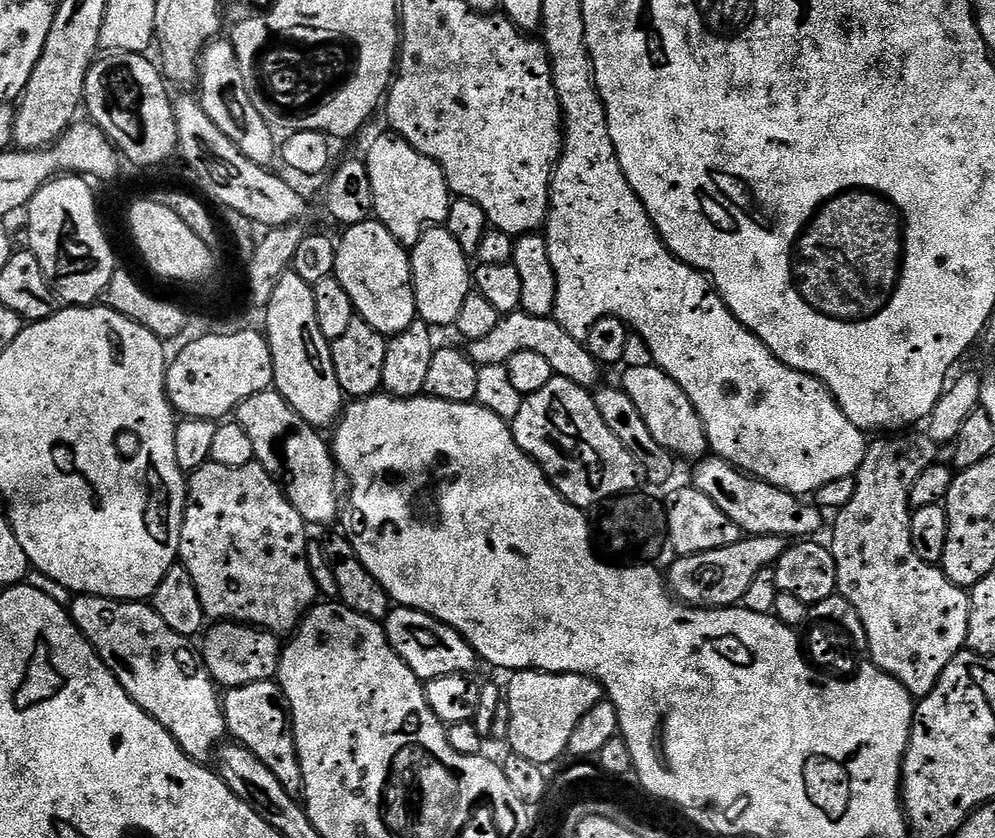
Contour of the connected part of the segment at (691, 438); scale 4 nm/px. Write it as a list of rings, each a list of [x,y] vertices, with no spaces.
[[[655,364],[624,368],[622,374],[624,374],[623,390],[630,398],[630,402],[638,406],[638,414],[646,418],[646,426],[650,426],[650,434],[654,434],[654,442],[658,442],[658,446],[662,446],[677,458],[685,458],[684,456],[700,458],[709,451],[702,418],[698,410],[694,410],[690,398],[678,386],[678,382],[674,382],[674,378],[667,376]]]

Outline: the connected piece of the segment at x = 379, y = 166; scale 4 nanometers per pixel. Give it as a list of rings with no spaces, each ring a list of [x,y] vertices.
[[[395,134],[387,135],[378,137],[366,155],[370,190],[374,190],[372,210],[375,219],[384,224],[400,244],[411,246],[420,241],[425,230],[447,221],[448,183],[438,165],[410,146],[410,142]]]

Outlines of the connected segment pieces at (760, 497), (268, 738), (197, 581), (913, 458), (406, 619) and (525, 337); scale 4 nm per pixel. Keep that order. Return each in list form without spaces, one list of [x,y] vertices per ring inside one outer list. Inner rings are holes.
[[[705,455],[697,459],[695,464],[696,468],[691,469],[691,487],[702,490],[702,494],[717,503],[718,510],[722,510],[730,522],[737,524],[741,533],[750,536],[812,538],[824,524],[820,517],[821,509],[815,503],[805,502],[801,497],[791,496],[786,490],[767,484],[765,480],[758,480],[718,455]]]
[[[275,679],[250,682],[246,686],[227,689],[223,693],[224,721],[228,736],[237,744],[245,744],[270,769],[270,774],[286,786],[293,794],[304,787],[302,766],[296,749],[296,739],[292,729],[292,711],[288,699]]]
[[[209,462],[202,465],[198,471],[191,473],[187,486],[190,503],[188,511],[184,513],[178,560],[186,570],[190,570],[190,578],[194,578],[194,586],[198,590],[198,598],[202,602],[205,617],[216,622],[239,622],[277,634],[285,634],[284,632],[288,631],[291,633],[304,619],[308,609],[313,607],[318,600],[316,597],[316,580],[312,577],[311,566],[308,565],[308,531],[310,528],[302,518],[302,514],[288,501],[288,495],[284,493],[283,488],[273,478],[272,473],[255,462],[237,468]]]
[[[892,434],[887,438],[876,438],[876,440],[867,445],[864,461],[858,473],[858,483],[854,498],[850,498],[850,502],[846,507],[839,509],[835,513],[836,529],[832,532],[832,540],[830,539],[830,547],[834,554],[834,562],[838,566],[838,582],[836,590],[839,595],[845,596],[850,602],[850,606],[854,606],[854,610],[858,610],[858,618],[862,618],[862,626],[866,626],[866,638],[868,646],[867,655],[872,655],[871,663],[877,668],[881,668],[886,674],[890,674],[898,682],[902,682],[902,686],[906,686],[906,690],[913,698],[923,698],[929,696],[934,690],[934,686],[938,682],[938,678],[942,674],[942,670],[946,670],[946,666],[950,666],[959,652],[965,651],[967,640],[970,640],[968,631],[968,623],[970,622],[970,614],[972,613],[972,602],[969,593],[965,589],[960,588],[954,582],[950,582],[950,578],[946,578],[943,567],[927,564],[922,562],[922,558],[918,558],[918,554],[914,554],[914,542],[910,542],[910,522],[912,521],[913,509],[910,507],[910,494],[914,482],[918,482],[918,478],[922,478],[922,474],[933,464],[937,463],[938,445],[931,435],[924,436],[908,436],[912,434]]]
[[[396,606],[389,612],[383,625],[390,646],[398,654],[398,658],[402,658],[406,666],[410,666],[412,673],[421,682],[442,678],[446,674],[475,673],[478,657],[472,649],[472,643],[458,630],[454,630],[448,624],[443,624],[430,614],[419,612],[416,608]]]
[[[522,310],[509,312],[501,315],[498,326],[494,326],[494,331],[486,334],[486,338],[469,340],[466,344],[468,357],[478,366],[507,364],[510,358],[514,358],[514,354],[522,354],[522,350],[534,350],[534,354],[542,354],[542,358],[550,362],[555,375],[578,386],[592,390],[601,383],[602,365],[588,352],[587,343],[570,338],[570,334],[566,334],[566,330],[562,330],[554,318],[531,316]]]

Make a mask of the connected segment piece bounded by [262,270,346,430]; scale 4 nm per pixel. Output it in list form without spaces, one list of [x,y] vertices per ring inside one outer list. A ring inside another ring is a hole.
[[[290,270],[278,278],[278,286],[274,286],[274,294],[266,306],[268,312],[264,316],[263,331],[268,337],[270,354],[274,374],[272,383],[275,391],[300,415],[306,422],[310,422],[313,428],[324,430],[324,427],[335,425],[339,421],[345,407],[346,397],[338,386],[338,374],[334,374],[334,362],[332,361],[332,346],[324,337],[322,330],[318,330],[318,314],[314,310],[314,294],[312,285],[306,282],[295,270]]]

